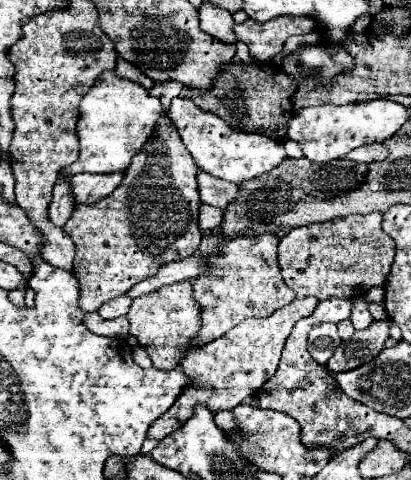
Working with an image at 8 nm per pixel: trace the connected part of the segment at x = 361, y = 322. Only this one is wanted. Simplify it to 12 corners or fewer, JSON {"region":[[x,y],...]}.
{"region":[[365,296],[353,300],[351,322],[363,330],[373,322]]}

